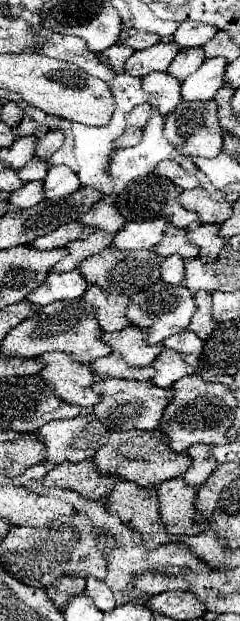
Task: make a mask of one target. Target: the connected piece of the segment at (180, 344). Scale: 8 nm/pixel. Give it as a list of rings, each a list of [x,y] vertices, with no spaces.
[[[185,330],[185,332],[179,332],[167,340],[161,342],[163,348],[169,348],[169,350],[175,350],[175,352],[181,352],[183,356],[189,356],[189,354],[195,354],[199,356],[201,350],[203,350],[203,340],[197,338],[193,332]]]

